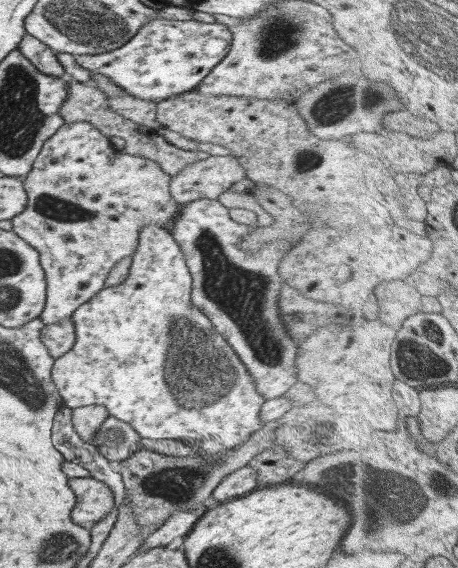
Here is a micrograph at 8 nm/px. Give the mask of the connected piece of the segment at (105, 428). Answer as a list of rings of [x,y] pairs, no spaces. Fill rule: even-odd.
[[[109,415],[100,427],[97,435],[97,447],[103,457],[117,466],[131,453],[142,448],[141,439],[131,425]]]

